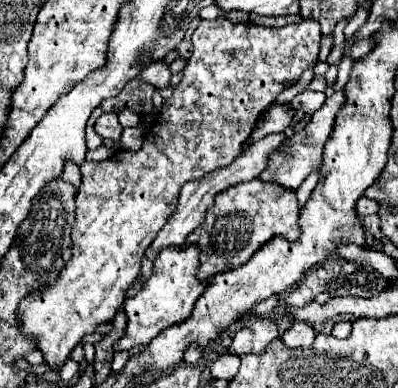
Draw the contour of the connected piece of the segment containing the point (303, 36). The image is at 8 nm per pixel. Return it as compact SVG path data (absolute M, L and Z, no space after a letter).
M226 18L202 20L192 34L192 56L182 70L180 84L174 94L162 104L160 116L150 128L138 152L118 150L112 158L102 162L82 164L82 184L76 194L76 222L72 228L72 260L66 262L58 280L38 292L30 292L20 308L18 320L22 334L36 342L44 362L58 372L70 358L70 352L86 334L94 334L100 324L110 322L126 290L140 274L140 262L146 248L164 226L168 216L178 206L178 192L190 180L200 180L206 174L230 166L240 154L242 144L250 138L256 120L266 112L282 92L286 80L298 80L306 68L312 68L320 52L320 24L316 20L302 20L284 28L264 28L252 22L234 24Z

